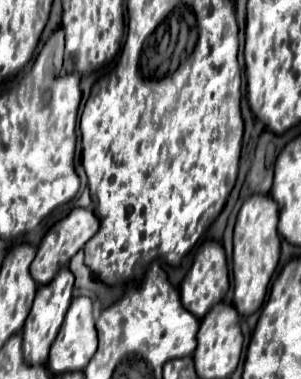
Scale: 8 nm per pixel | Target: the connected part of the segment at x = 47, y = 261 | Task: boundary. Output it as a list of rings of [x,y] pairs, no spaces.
[[[74,208],[64,220],[60,220],[58,224],[54,224],[48,234],[42,238],[40,248],[36,252],[36,258],[30,266],[30,274],[34,276],[34,280],[38,284],[50,284],[52,278],[56,276],[56,272],[62,266],[68,266],[70,258],[98,232],[98,218],[94,216],[92,210],[84,210],[84,208]]]

